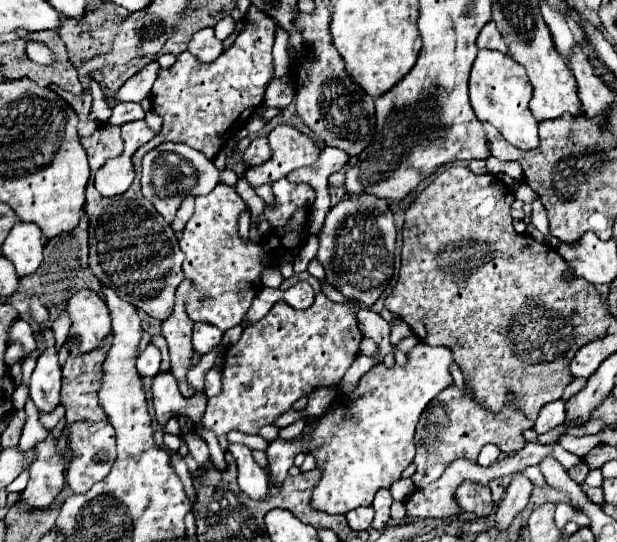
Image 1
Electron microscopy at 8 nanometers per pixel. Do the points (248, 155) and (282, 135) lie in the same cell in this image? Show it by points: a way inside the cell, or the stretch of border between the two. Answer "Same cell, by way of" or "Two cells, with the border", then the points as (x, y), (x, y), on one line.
Two cells, with the border (248, 167), (263, 165), (265, 164), (265, 162), (268, 162), (272, 158), (272, 148), (268, 143), (268, 137)

